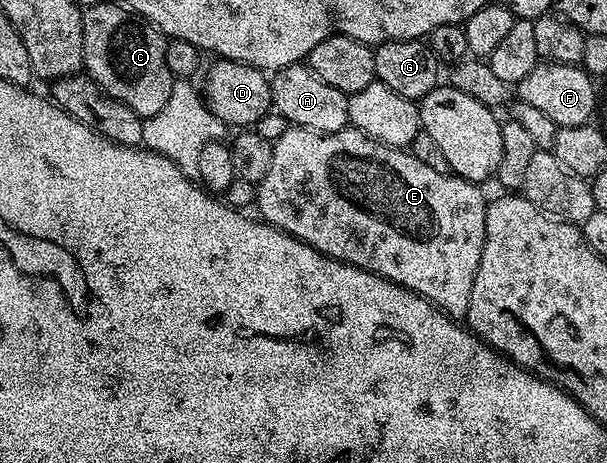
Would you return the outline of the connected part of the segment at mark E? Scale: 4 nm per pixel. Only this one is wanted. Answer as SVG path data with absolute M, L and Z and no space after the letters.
M290 126L275 140L272 148L272 165L268 168L268 176L257 183L258 210L265 221L271 226L276 226L286 234L291 234L301 242L307 242L320 253L335 258L338 262L346 262L350 266L358 266L361 270L367 270L373 274L379 274L381 278L387 278L389 282L395 282L398 286L408 288L416 292L422 298L428 298L435 306L446 311L451 318L462 320L466 317L468 300L472 296L472 280L476 280L476 268L480 268L480 256L484 252L484 240L486 239L486 207L488 198L482 195L483 187L459 178L453 172L436 172L436 168L428 168L424 160L416 160L413 152L396 146L385 146L384 143L369 138L364 132L353 128L347 128L331 134L321 134L315 130L309 130L303 126Z

